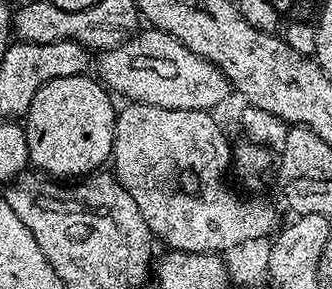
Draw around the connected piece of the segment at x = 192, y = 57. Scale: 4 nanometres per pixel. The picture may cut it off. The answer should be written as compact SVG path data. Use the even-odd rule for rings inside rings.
M140 30L129 41L102 52L98 56L97 67L98 63L100 71L98 74L101 76L102 82L116 96L118 96L117 94L124 95L124 100L133 103L144 103L145 105L157 105L161 109L210 112L215 109L211 107L225 102L227 94L232 94L233 91L231 84L228 83L226 76L223 75L219 67L215 66L214 63L210 63L205 57L193 53L193 49L189 49L181 41L177 41L164 31Z

